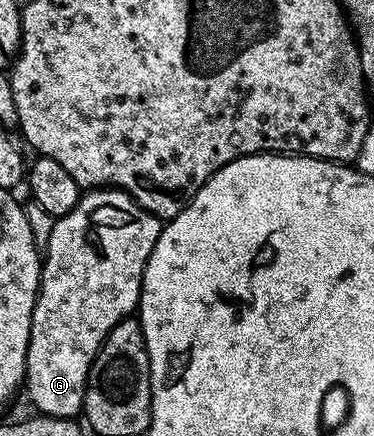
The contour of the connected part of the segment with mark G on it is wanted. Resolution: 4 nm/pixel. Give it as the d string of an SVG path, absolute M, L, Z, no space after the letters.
M94 189L85 192L80 202L64 217L57 217L51 222L52 230L48 233L48 253L43 254L42 268L40 271L40 293L36 297L36 306L32 312L32 326L30 327L30 343L28 344L28 358L24 368L26 378L26 393L37 405L39 412L45 417L71 417L73 419L81 416L84 408L84 392L88 386L88 372L92 370L92 360L104 346L104 340L110 335L110 331L119 321L131 318L137 312L140 303L140 288L142 287L142 275L146 271L146 263L154 251L154 243L158 239L162 228L161 218L155 217L150 211L146 211L132 198L129 193L120 189Z

